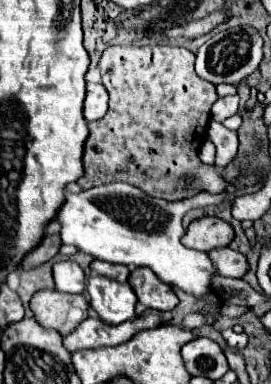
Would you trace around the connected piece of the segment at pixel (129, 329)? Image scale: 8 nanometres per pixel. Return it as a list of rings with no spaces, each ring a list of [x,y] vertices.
[[[144,314],[136,316],[128,322],[122,322],[120,326],[110,326],[104,320],[86,318],[70,336],[64,336],[64,346],[70,352],[84,350],[84,348],[100,348],[100,346],[116,346],[122,342],[128,342],[134,334],[140,330],[150,330],[162,326],[164,320],[156,314]]]

